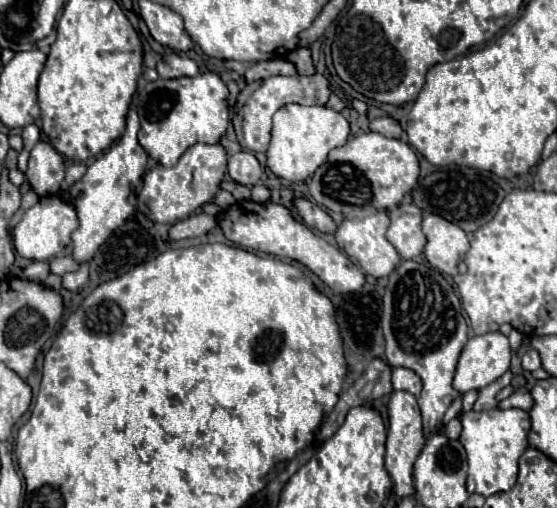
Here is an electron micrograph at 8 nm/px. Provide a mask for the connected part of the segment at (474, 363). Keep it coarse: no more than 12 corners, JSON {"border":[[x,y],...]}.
{"border":[[502,332],[472,336],[454,388],[484,388],[510,368]]}

